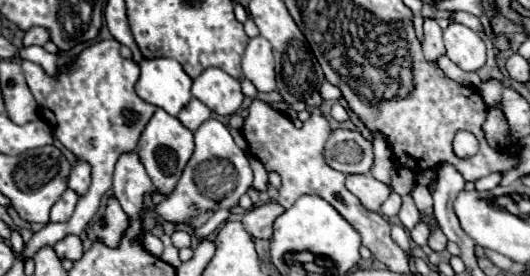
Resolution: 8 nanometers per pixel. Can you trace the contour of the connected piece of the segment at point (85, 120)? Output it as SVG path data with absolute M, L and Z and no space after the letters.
M115 39L97 41L85 47L73 63L59 69L59 75L47 75L41 65L33 61L21 61L27 85L39 103L41 119L53 129L53 135L81 161L91 165L91 187L79 197L75 213L65 223L47 223L41 231L33 233L25 245L25 257L33 257L35 251L49 245L53 247L65 235L81 235L99 209L101 197L111 189L113 169L123 153L131 153L137 147L139 135L147 121L155 113L155 105L145 103L135 93L139 79L139 65L133 59L123 59Z

